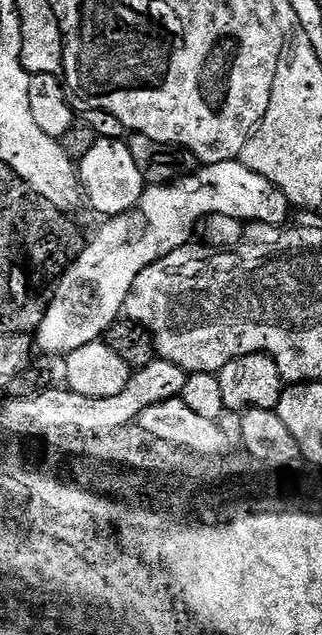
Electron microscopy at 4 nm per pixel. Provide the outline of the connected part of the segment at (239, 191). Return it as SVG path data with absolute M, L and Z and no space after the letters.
M242 160L203 165L172 185L147 185L139 205L128 213L104 220L99 234L84 244L78 257L63 272L37 330L38 352L40 349L43 353L66 355L100 340L126 310L133 279L145 267L165 259L165 255L192 244L204 217L229 215L244 223L260 221L271 225L267 227L283 227L293 212L287 196L265 175L249 171Z

